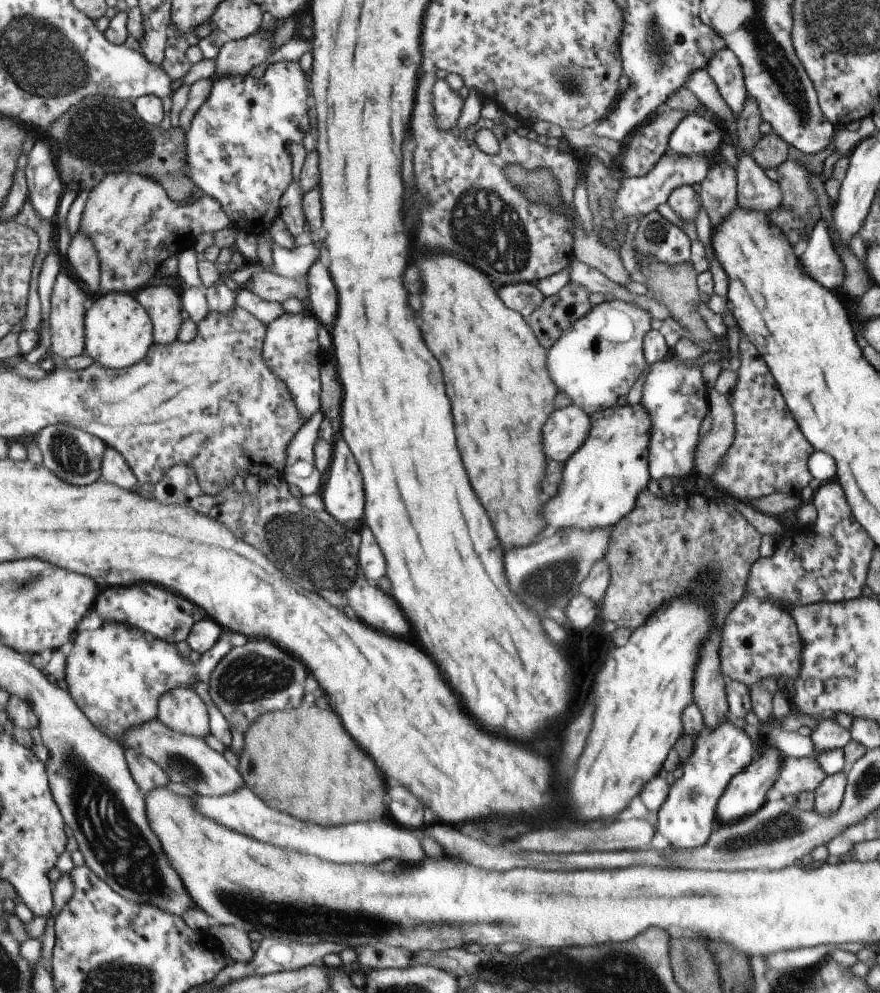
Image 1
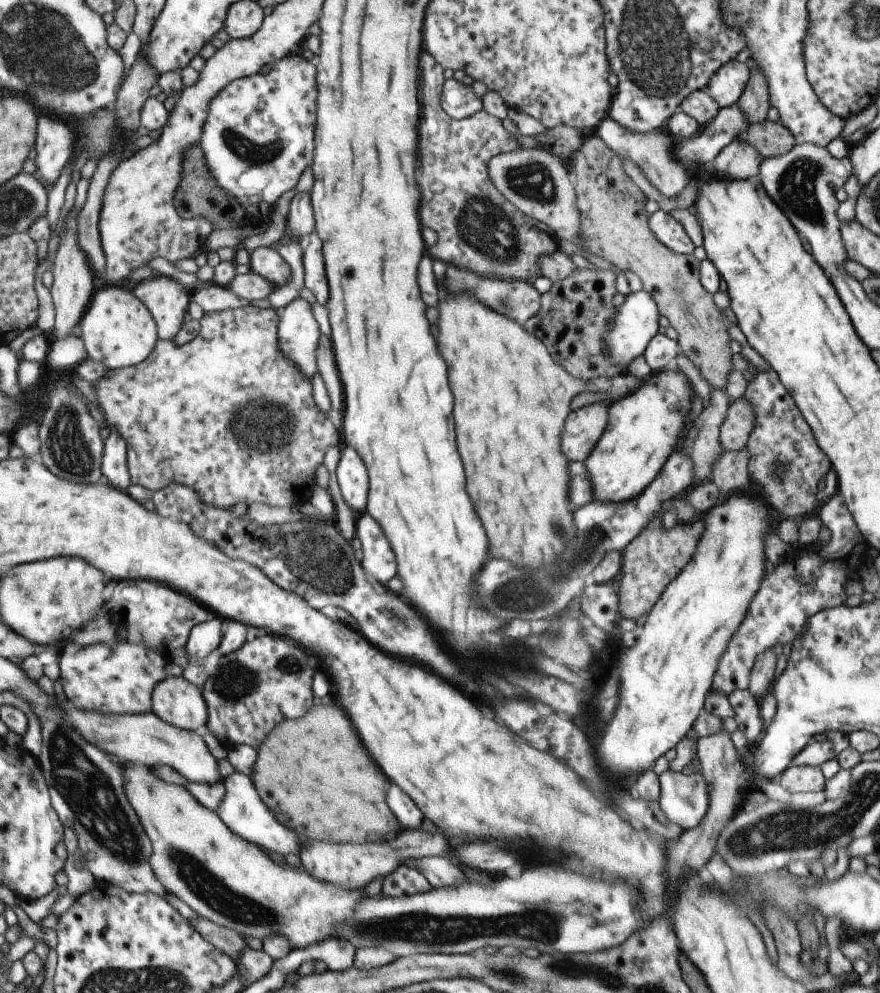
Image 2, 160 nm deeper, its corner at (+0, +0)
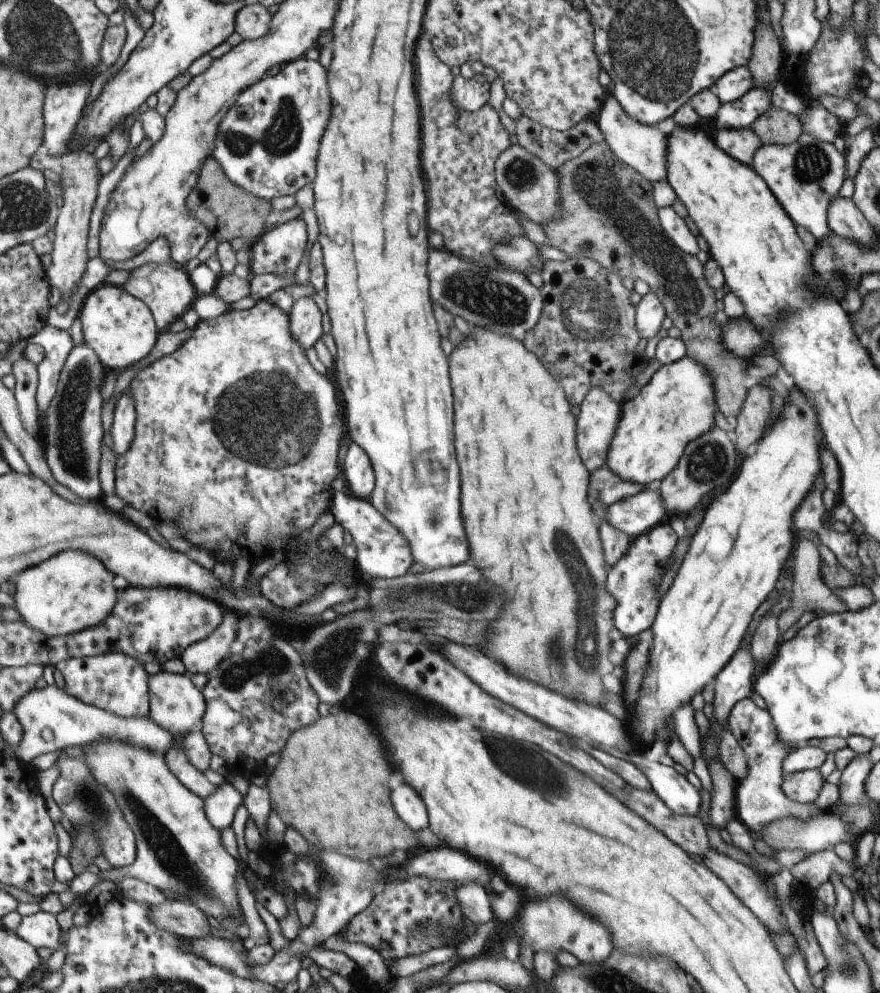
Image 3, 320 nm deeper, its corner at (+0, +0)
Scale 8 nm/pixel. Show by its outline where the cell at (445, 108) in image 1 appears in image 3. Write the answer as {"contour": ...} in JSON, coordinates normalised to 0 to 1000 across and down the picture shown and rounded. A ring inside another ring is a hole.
{"contour":[[[549,73],[538,79],[518,78],[514,89],[514,98],[519,106],[530,112],[541,112],[556,103],[558,82]]]}

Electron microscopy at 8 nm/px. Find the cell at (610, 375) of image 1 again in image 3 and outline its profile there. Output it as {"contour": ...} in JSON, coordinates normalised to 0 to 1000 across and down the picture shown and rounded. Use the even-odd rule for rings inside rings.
{"contour":[[[738,294],[728,299],[724,305],[723,333],[734,343],[749,334],[751,324],[757,314],[751,303]]]}

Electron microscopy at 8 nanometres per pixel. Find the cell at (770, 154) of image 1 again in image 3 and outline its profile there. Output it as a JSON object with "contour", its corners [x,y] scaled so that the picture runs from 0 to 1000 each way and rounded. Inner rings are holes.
{"contour":[[[874,108],[852,127],[865,144],[895,146],[911,134],[908,119],[885,108]]]}

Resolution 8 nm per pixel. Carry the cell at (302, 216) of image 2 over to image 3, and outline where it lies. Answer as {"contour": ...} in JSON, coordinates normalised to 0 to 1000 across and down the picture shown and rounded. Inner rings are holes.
{"contour":[[[341,220],[333,221],[326,225],[317,226],[307,233],[297,237],[294,242],[284,248],[285,278],[306,277],[313,275],[316,277],[333,277],[338,274],[338,268],[342,266],[349,250],[349,228]]]}

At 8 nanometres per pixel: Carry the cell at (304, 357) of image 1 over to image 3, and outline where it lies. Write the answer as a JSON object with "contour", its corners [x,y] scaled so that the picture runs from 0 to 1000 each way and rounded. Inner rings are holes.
{"contour":[[[342,299],[334,304],[330,316],[333,338],[351,352],[367,338],[367,316],[355,299]]]}

